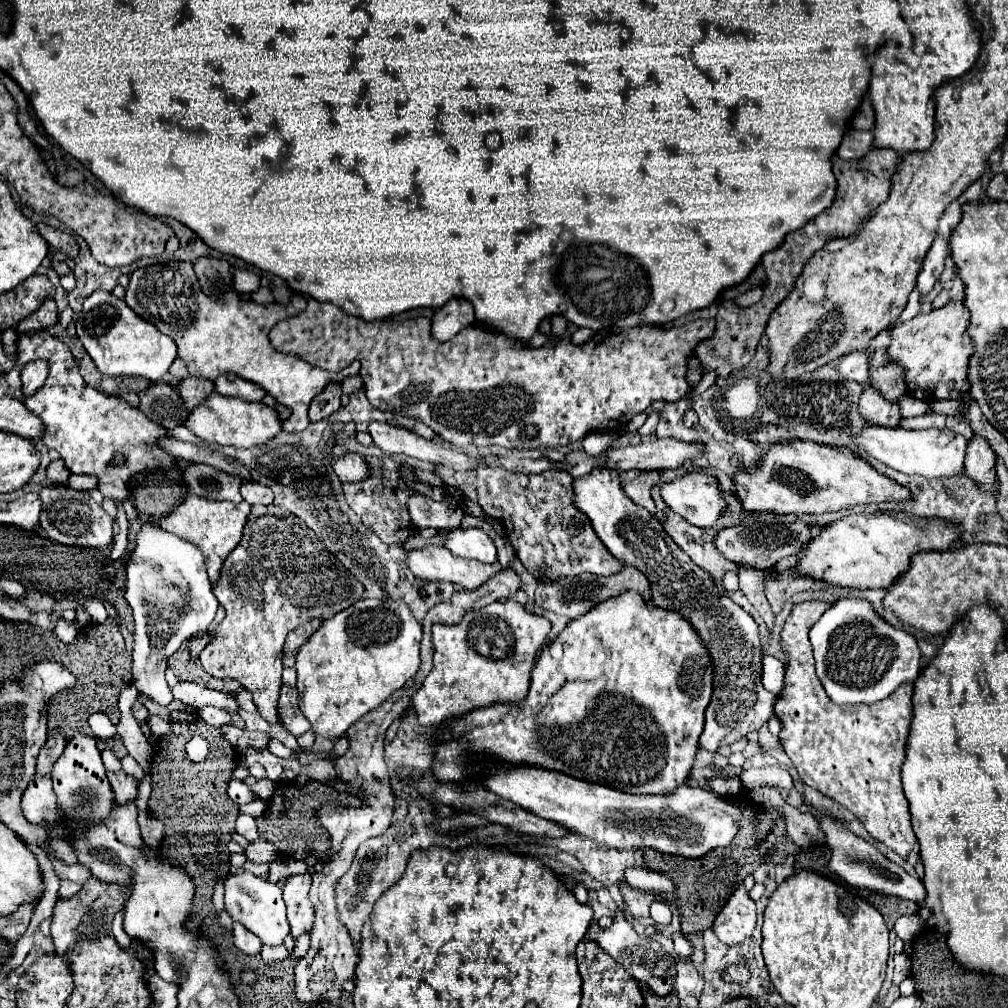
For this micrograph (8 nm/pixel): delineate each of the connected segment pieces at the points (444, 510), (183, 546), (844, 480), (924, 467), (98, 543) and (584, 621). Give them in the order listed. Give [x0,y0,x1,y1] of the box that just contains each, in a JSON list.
[[408,493,464,531],[126,521,218,705],[732,439,910,515],[854,427,966,477],[40,487,114,547],[430,591,714,795]]

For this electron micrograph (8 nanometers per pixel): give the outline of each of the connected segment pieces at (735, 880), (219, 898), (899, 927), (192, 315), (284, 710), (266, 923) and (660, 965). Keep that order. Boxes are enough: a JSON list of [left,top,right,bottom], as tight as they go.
[[644,795,758,935],[212,877,226,911],[894,915,924,943],[124,261,360,433],[278,685,310,737],[226,873,290,945],[586,911,676,997]]

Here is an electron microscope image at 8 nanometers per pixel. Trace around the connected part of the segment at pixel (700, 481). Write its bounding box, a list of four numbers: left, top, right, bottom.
[662,471,724,527]

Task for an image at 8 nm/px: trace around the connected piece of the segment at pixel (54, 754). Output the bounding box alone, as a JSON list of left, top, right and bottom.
[36,729,66,775]

